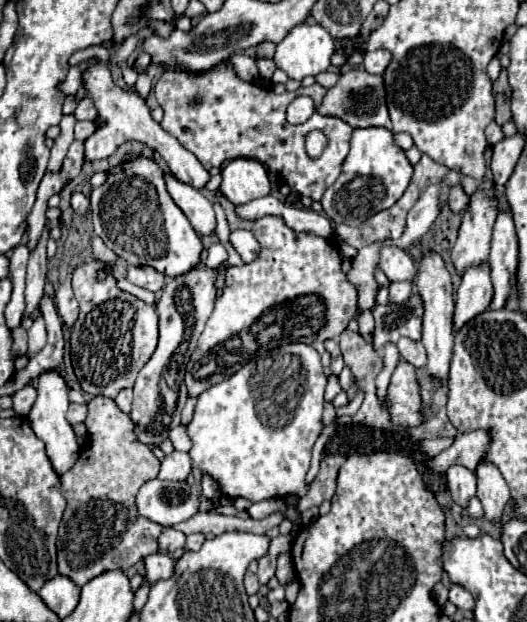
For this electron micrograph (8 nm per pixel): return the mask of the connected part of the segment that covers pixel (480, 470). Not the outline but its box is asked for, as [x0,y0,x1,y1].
[475,460,511,522]

